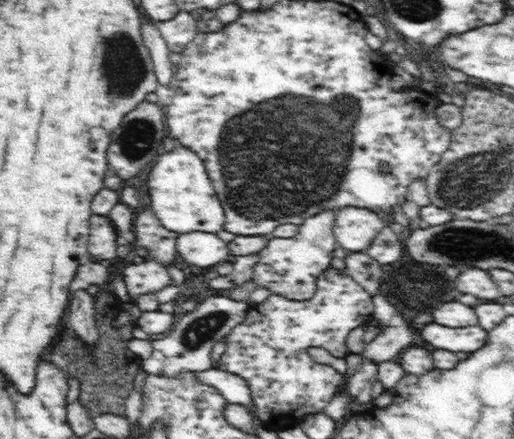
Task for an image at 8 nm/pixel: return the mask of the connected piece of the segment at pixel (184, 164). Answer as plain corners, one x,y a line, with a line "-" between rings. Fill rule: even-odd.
182,147
174,148
171,152
163,152
158,156
154,168
150,170
146,186
150,208
154,210
154,214
166,230
179,235
192,232
216,233
222,230
225,221
222,206
214,194
202,160
193,151

